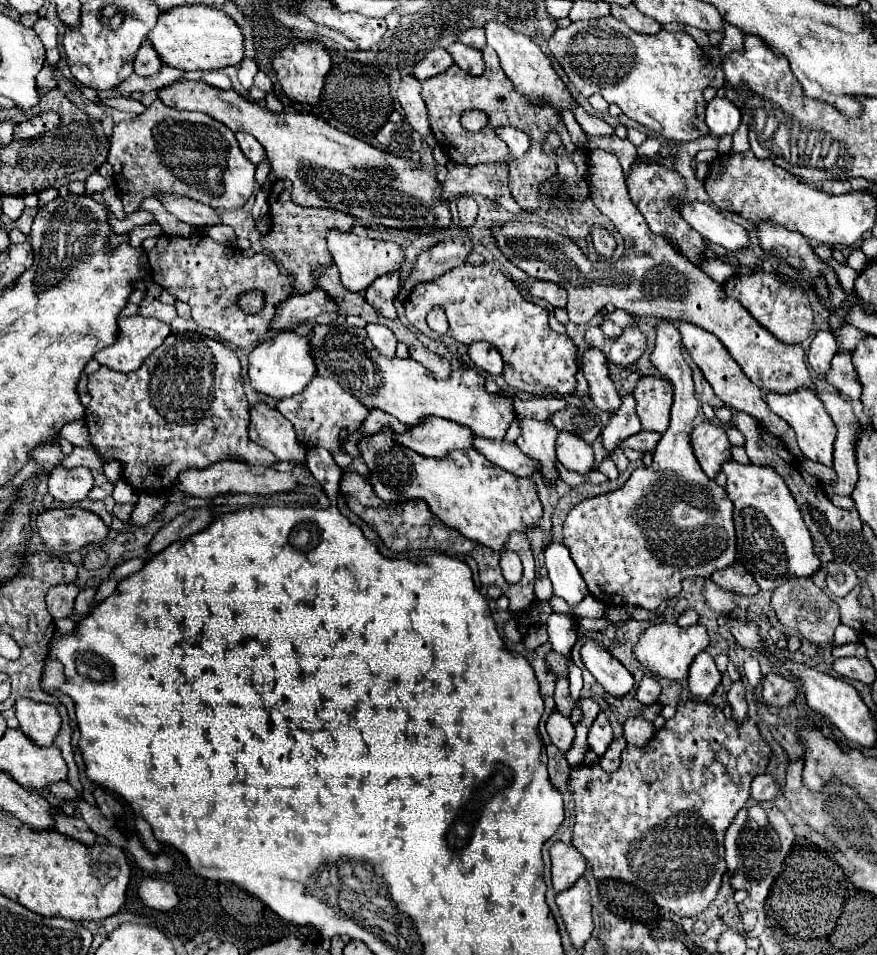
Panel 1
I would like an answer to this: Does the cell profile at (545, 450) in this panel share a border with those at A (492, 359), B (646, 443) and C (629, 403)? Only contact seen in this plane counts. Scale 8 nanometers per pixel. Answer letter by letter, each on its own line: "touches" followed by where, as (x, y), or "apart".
A: apart
B: apart
C: apart

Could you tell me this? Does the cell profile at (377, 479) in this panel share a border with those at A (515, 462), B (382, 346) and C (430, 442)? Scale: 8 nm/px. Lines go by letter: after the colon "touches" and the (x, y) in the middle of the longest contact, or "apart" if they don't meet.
A: touches (499, 465)
B: apart
C: touches (424, 455)

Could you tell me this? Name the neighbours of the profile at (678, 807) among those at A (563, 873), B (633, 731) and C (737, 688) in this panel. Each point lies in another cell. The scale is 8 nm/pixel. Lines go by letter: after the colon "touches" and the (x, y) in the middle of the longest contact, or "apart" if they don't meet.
A: touches (580, 852)
B: touches (642, 745)
C: touches (740, 721)

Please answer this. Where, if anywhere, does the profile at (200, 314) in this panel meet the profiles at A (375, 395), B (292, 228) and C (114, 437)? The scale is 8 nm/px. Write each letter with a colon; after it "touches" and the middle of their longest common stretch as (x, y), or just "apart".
A: apart
B: touches (292, 281)
C: touches (222, 341)

